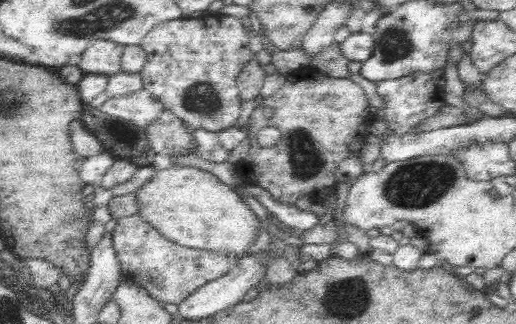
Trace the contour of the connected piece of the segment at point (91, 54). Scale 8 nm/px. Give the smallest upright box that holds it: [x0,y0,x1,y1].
[78,39,123,76]

